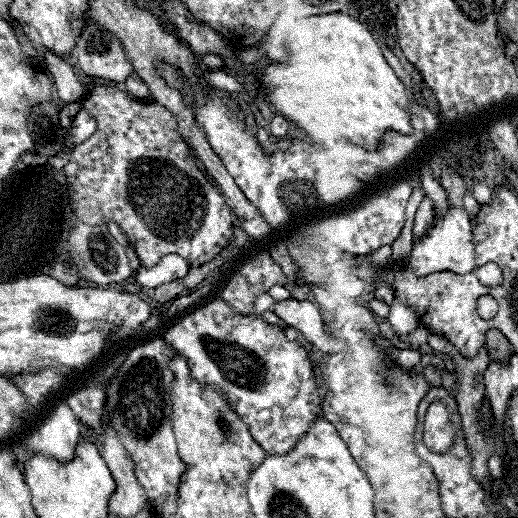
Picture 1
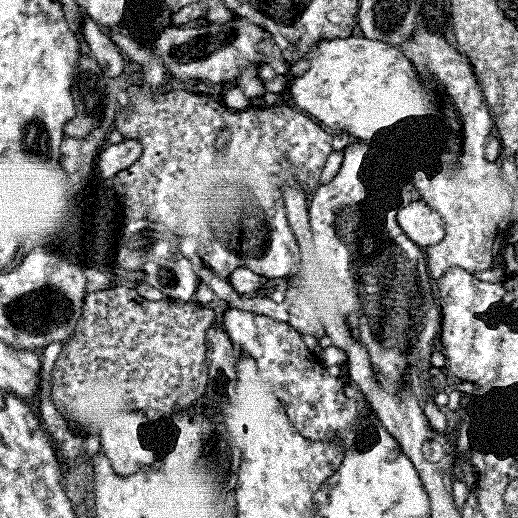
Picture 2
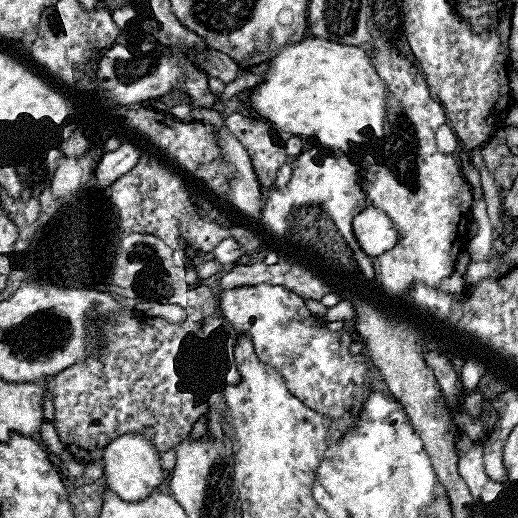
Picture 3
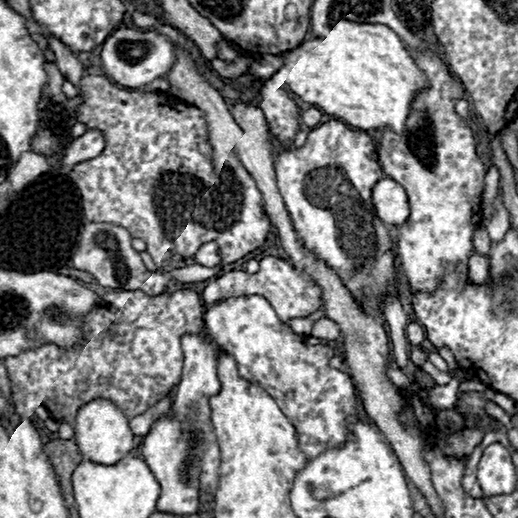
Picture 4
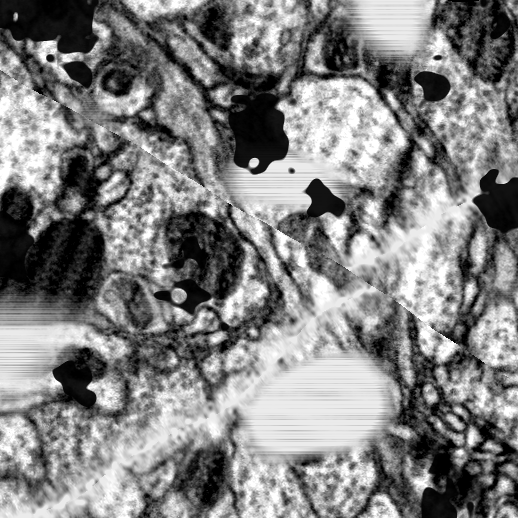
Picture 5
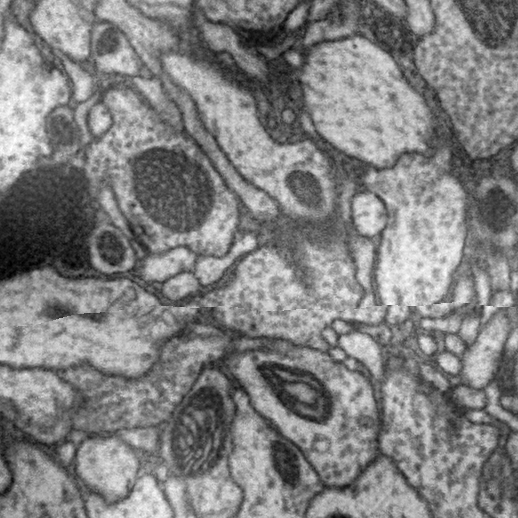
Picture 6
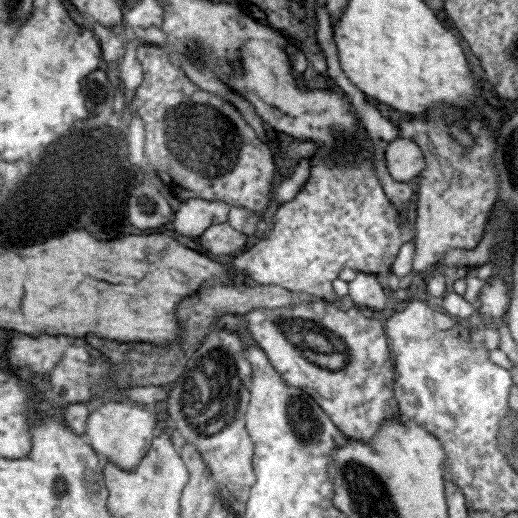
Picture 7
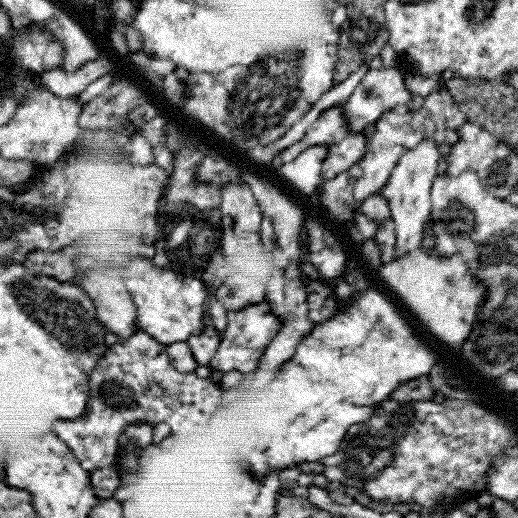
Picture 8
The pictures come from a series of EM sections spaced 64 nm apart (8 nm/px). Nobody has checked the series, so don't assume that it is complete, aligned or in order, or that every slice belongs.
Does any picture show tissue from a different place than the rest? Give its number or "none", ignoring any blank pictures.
8

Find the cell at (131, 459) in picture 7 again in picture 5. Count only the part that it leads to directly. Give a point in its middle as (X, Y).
(114, 497)

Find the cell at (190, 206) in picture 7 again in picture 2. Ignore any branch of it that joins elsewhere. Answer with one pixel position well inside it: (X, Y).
(243, 279)

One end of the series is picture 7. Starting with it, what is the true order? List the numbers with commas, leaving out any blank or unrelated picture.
7, 6, 1, 5, 4, 3, 2

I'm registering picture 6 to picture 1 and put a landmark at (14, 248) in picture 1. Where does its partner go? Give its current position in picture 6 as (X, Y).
(22, 241)

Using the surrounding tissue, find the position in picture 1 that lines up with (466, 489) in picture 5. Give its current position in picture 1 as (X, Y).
(394, 383)

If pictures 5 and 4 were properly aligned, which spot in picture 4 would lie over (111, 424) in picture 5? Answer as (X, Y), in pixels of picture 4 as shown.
(110, 355)

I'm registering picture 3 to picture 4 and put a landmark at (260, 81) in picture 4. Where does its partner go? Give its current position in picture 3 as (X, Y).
(258, 91)

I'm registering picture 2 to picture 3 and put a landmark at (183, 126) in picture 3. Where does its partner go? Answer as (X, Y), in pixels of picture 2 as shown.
(232, 113)

